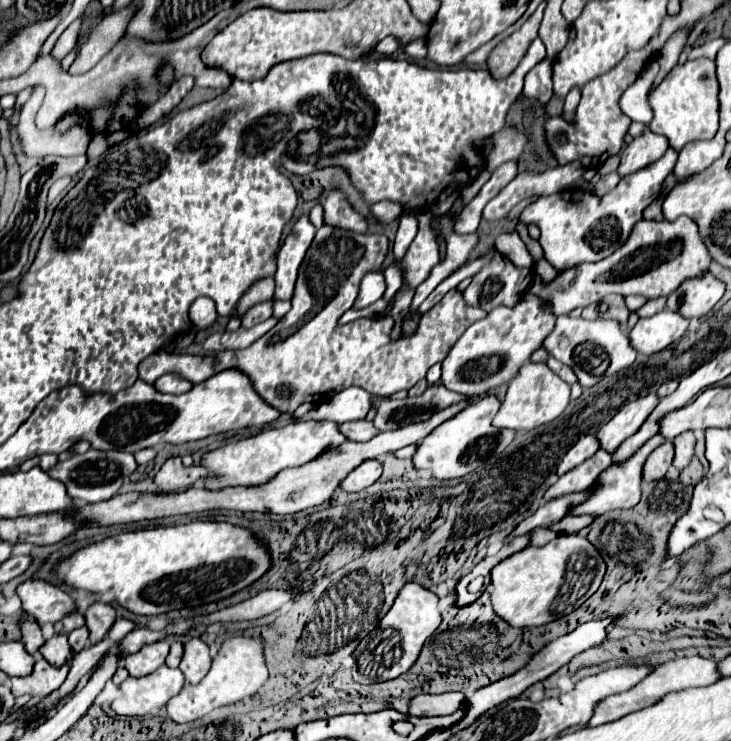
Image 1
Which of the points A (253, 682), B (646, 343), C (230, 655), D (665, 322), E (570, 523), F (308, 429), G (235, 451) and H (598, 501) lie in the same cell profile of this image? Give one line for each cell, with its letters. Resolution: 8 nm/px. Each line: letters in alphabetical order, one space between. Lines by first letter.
A C
B D
E
F G
H

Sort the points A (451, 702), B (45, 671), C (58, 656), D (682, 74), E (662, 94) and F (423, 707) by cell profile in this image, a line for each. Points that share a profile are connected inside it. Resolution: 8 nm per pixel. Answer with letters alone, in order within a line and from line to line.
A F
B
C
D E

